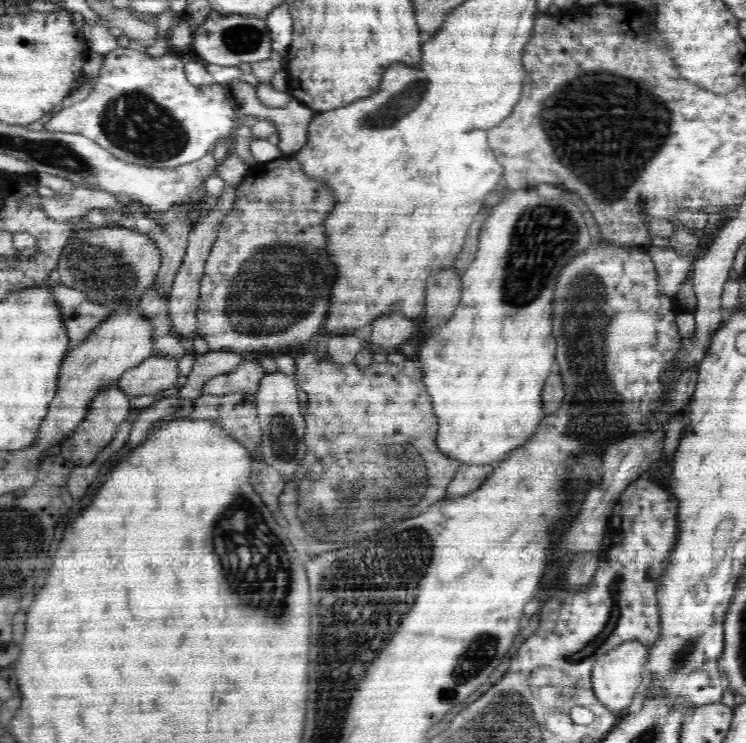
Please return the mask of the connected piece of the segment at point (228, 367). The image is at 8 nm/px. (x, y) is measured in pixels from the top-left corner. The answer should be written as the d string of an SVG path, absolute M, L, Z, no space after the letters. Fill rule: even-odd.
M233 350L208 351L197 355L193 369L187 374L187 383L179 390L177 398L181 400L198 400L197 391L213 376L236 370L242 362L242 356Z

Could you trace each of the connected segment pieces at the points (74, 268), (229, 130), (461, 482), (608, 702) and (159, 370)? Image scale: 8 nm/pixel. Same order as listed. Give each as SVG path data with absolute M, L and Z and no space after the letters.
M98 227L74 233L64 246L56 268L60 282L82 291L90 300L112 311L129 306L137 308L142 294L153 286L161 252L146 234L124 227Z
M118 47L106 54L95 86L88 97L71 106L60 108L44 124L43 130L81 134L110 151L116 158L130 164L173 168L206 156L210 148L218 146L216 141L221 138L225 140L222 145L233 146L239 114L228 85L212 82L210 86L198 87L190 84L185 73L185 64L178 56L166 53L161 58L153 58L144 52Z
M488 463L485 465L462 465L460 470L450 480L448 488L444 492L443 498L462 496L469 491L476 490L487 476L492 474L492 470L499 464Z
M626 641L596 659L591 676L593 693L610 711L618 712L630 706L636 690L645 680L648 653L649 647L638 641Z
M153 354L140 364L126 370L117 380L117 386L130 398L156 395L175 384L180 376L179 358Z

